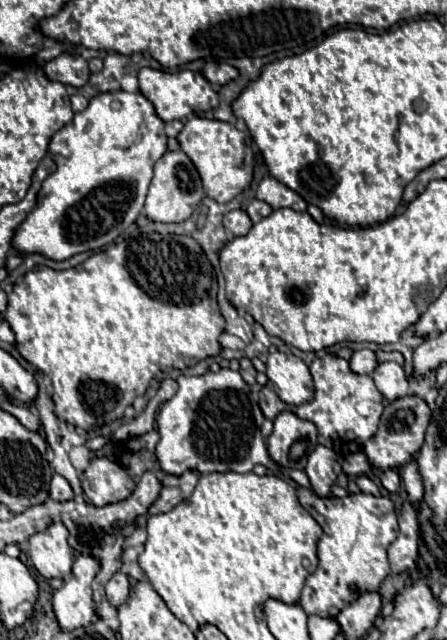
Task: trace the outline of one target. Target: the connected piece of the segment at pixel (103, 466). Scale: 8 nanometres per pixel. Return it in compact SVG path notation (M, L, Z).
M97 457L83 473L83 491L95 507L103 507L129 497L133 493L133 481L123 467L107 457Z

